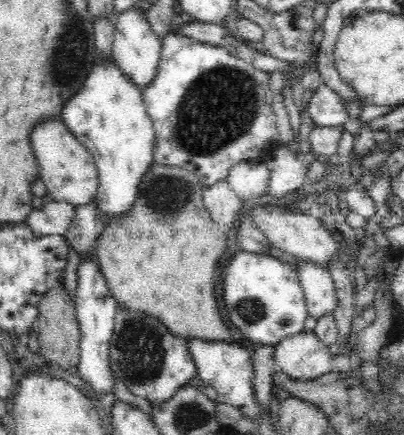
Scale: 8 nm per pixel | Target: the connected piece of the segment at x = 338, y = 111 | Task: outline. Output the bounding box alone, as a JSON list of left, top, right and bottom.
[308,84,348,128]

